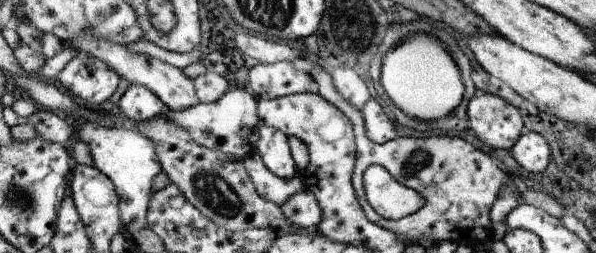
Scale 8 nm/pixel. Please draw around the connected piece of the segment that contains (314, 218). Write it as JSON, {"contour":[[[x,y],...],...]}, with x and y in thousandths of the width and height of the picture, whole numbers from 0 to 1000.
{"contour":[[[518,747],[495,763],[470,826],[505,905],[530,909],[540,874],[540,830]]]}

